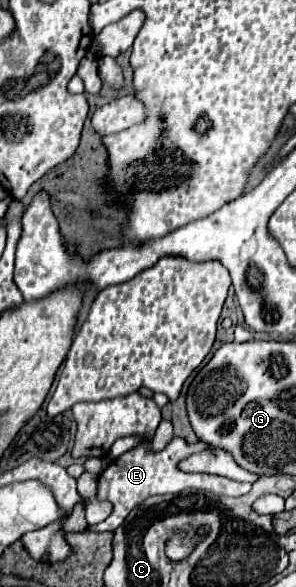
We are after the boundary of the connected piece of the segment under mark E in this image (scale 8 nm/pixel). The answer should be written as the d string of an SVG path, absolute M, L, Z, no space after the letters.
M173 438L165 450L153 454L149 448L149 442L141 444L137 450L131 450L129 454L123 454L121 458L115 460L115 464L111 464L109 468L105 468L105 472L99 476L99 492L97 496L101 500L109 500L113 504L113 514L97 524L97 526L89 526L89 532L103 532L103 530L115 530L123 524L123 520L127 518L127 514L141 504L145 498L155 496L155 494L177 494L185 488L197 488L197 490L207 490L219 496L243 496L251 490L249 484L245 482L235 482L229 478L221 478L221 476L209 476L209 474L187 474L181 472L177 468L181 458L187 458L189 454L203 450L207 444L197 442L197 444L187 444L183 438Z

